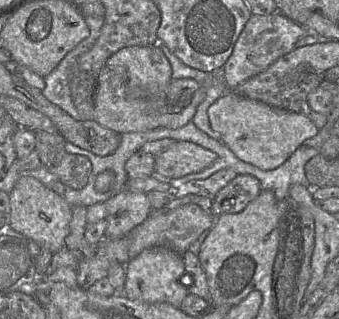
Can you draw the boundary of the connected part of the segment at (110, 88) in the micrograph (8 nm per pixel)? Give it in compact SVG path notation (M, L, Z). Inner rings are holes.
M104 67L98 75L94 97L94 121L116 133L132 133L158 127L180 128L191 122L205 97L205 87L194 79L170 82L164 94L150 95L142 88L130 86L122 68Z

